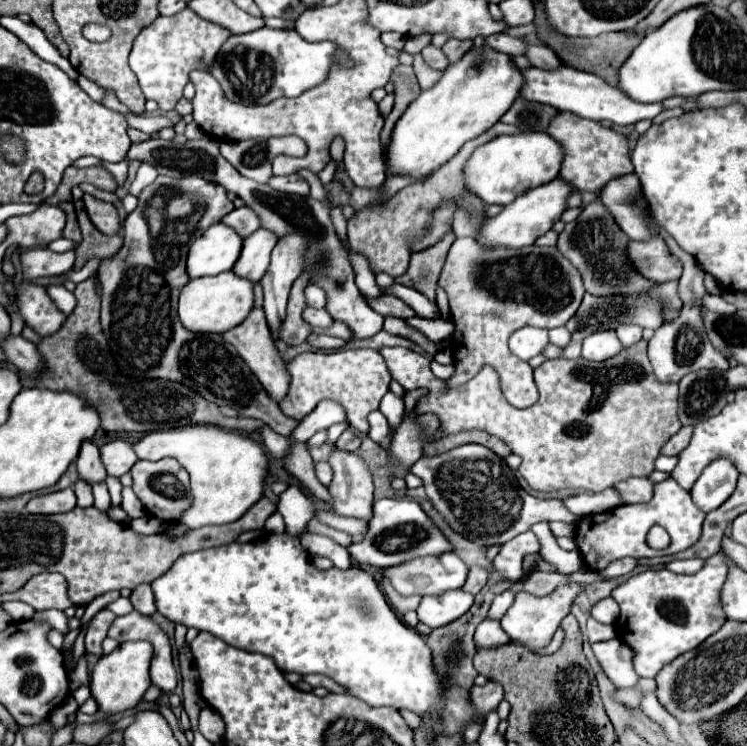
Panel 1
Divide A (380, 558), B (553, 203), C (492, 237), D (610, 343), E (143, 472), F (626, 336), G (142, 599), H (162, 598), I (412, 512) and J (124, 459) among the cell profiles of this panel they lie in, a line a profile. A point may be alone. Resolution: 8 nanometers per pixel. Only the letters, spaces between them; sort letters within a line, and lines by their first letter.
A I
B C
D
E
F
G
H
J

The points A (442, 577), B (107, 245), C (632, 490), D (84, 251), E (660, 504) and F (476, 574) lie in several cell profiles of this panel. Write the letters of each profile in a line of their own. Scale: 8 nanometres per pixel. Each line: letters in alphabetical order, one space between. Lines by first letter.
A
B D
C
E
F

